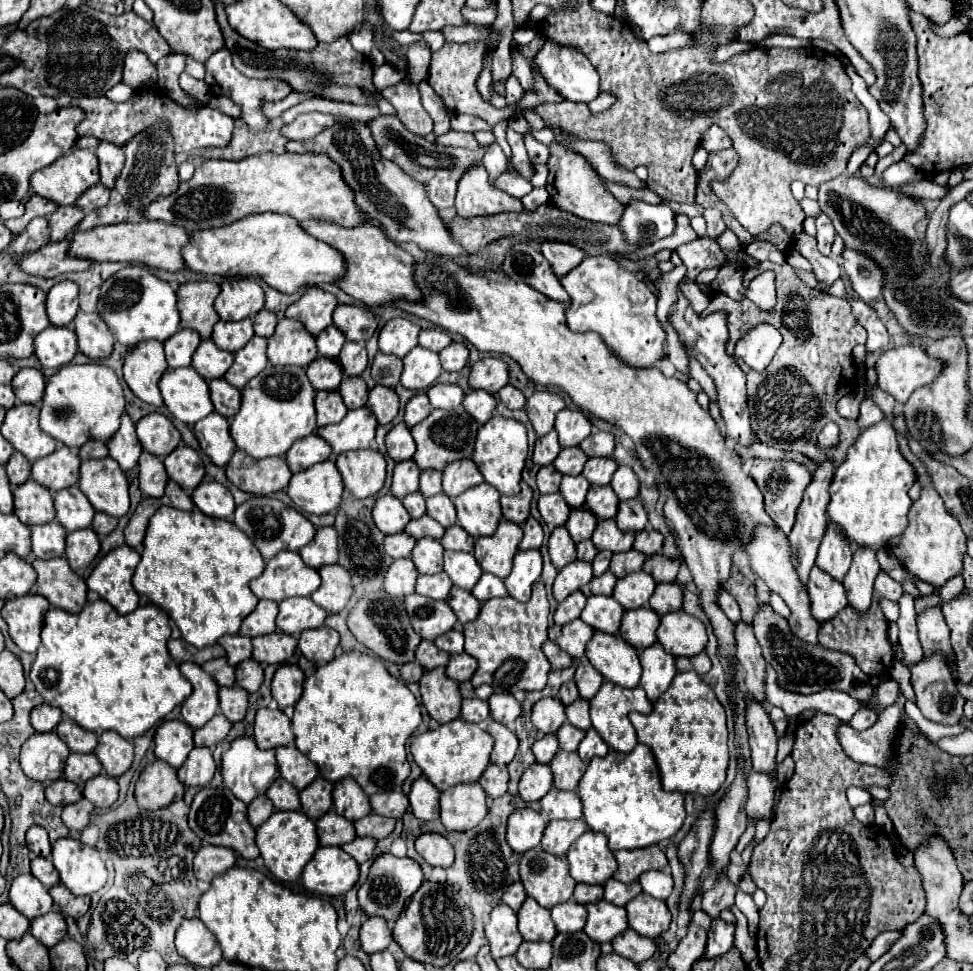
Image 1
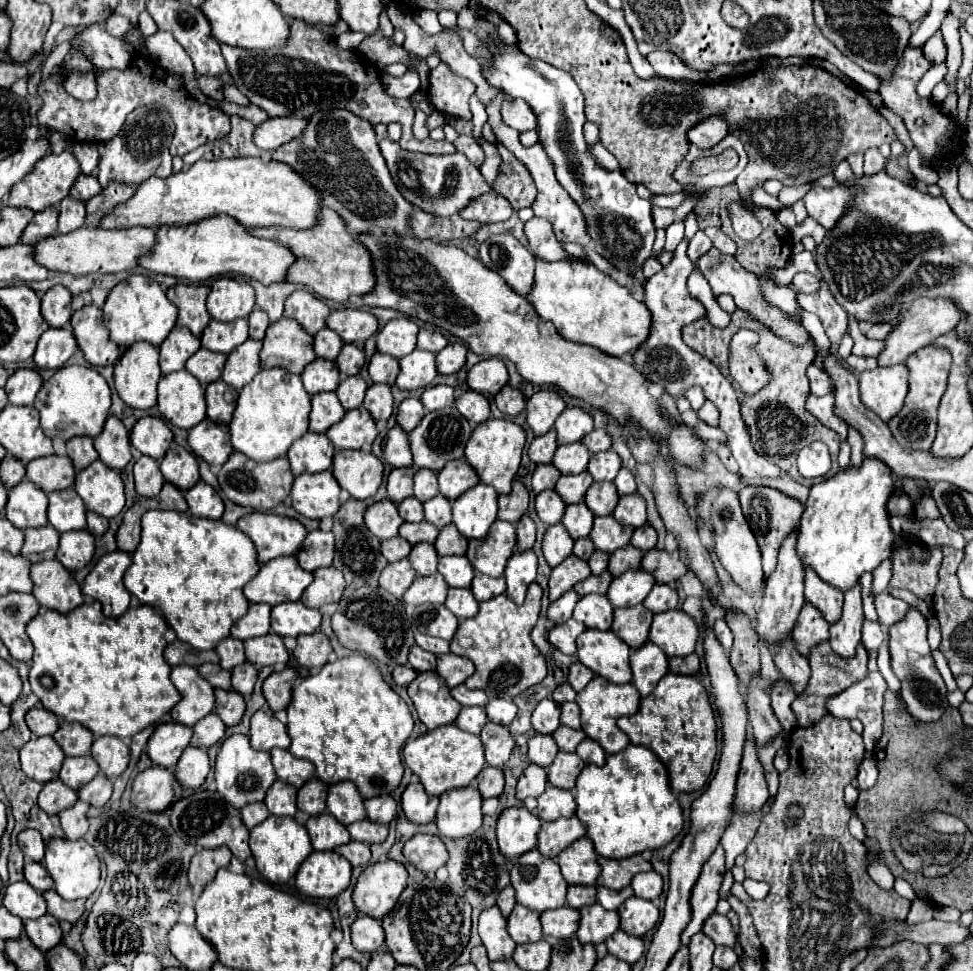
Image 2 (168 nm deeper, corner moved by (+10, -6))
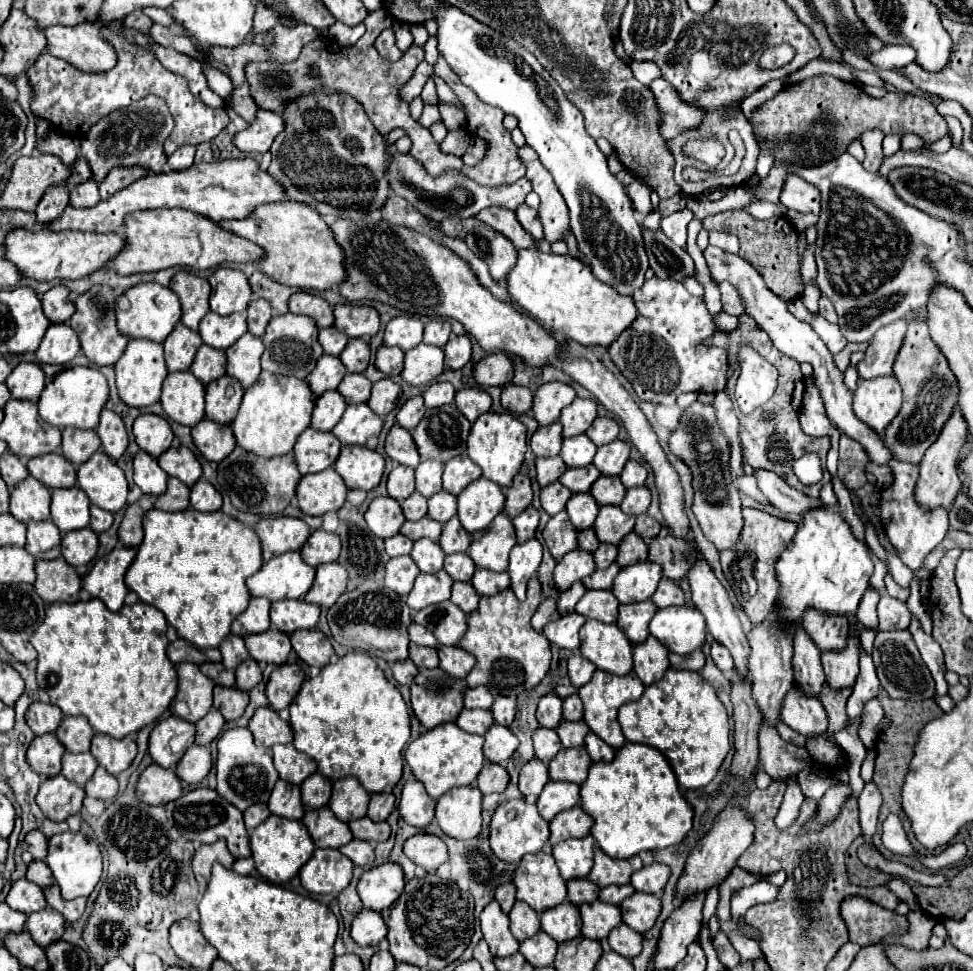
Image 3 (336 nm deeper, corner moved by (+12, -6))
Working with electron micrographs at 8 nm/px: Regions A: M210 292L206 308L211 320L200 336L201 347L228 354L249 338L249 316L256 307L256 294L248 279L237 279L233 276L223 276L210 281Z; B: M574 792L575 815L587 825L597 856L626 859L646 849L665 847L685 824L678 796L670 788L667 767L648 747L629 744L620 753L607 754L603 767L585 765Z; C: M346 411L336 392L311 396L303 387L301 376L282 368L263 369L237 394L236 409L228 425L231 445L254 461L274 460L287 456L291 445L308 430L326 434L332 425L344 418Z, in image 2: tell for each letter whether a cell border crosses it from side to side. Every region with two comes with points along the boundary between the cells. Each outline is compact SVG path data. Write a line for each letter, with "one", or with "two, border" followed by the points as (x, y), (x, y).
A: two, border (248, 318), (240, 317), (228, 321), (211, 319)
B: one
C: two, border (311, 396), (308, 413), (309, 429)

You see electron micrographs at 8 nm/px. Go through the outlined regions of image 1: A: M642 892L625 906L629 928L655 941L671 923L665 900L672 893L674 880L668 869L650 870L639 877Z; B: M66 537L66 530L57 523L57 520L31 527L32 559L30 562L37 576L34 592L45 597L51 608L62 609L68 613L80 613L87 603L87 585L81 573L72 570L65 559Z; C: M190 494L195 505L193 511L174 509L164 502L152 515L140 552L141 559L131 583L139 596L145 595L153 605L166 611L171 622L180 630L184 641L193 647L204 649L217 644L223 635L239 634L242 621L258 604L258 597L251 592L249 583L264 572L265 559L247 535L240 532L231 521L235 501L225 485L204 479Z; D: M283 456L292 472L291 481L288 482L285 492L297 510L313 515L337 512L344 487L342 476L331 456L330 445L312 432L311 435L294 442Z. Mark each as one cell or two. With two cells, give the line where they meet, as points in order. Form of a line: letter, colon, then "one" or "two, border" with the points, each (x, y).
A: two, border (642, 892), (653, 896), (664, 901)
B: two, border (63, 556), (57, 555), (48, 559), (38, 556), (32, 558)
C: two, border (195, 508), (207, 516), (214, 516), (218, 519), (228, 518), (230, 520)
D: two, border (331, 457), (315, 462), (292, 474)

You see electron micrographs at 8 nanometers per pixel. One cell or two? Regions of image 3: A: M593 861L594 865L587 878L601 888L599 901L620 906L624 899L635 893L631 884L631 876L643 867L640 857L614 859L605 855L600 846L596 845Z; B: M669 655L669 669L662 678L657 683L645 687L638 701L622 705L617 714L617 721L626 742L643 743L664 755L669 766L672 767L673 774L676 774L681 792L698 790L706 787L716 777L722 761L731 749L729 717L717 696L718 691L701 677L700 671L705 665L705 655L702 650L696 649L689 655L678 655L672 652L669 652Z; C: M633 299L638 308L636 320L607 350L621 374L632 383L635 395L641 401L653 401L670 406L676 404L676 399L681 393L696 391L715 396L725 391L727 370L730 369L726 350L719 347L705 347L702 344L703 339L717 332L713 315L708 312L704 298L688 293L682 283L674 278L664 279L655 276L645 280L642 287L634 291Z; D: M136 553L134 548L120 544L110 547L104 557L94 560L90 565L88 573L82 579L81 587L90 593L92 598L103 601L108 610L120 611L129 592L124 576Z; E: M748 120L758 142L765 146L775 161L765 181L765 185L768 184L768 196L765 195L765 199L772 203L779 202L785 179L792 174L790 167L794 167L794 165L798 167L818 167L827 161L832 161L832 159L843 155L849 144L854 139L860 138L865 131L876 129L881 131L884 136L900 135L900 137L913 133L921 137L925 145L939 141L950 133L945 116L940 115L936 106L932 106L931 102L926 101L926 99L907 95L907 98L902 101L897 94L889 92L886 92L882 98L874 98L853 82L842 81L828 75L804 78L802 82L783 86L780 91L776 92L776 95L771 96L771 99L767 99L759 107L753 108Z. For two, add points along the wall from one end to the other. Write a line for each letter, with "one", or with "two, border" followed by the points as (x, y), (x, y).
A: two, border (630, 884), (612, 884), (601, 888)
B: two, border (669, 668), (684, 669), (699, 672)
C: one
D: one
E: one

